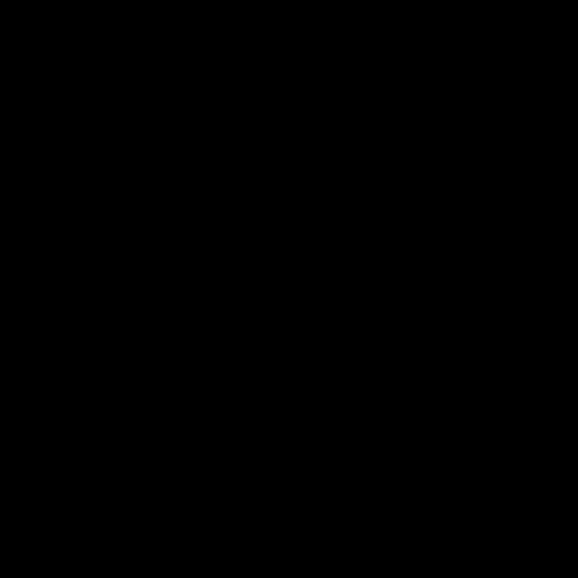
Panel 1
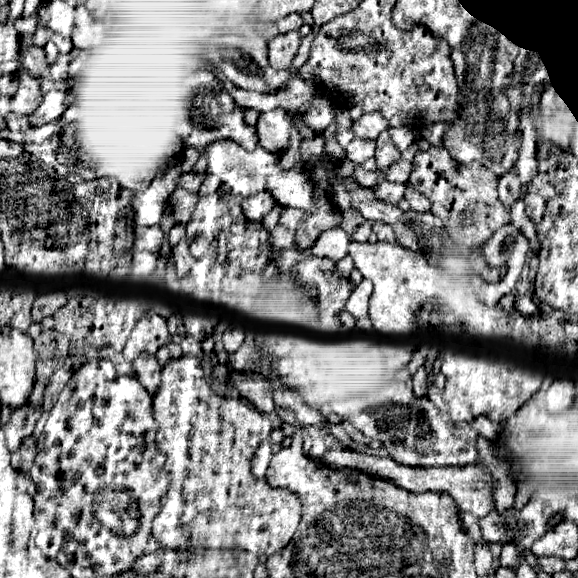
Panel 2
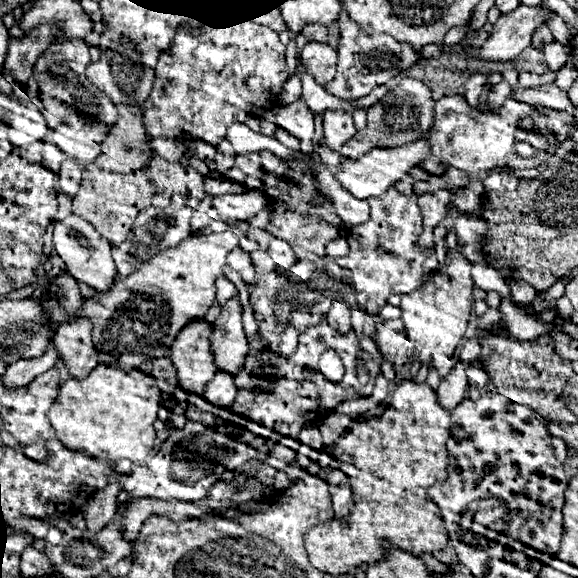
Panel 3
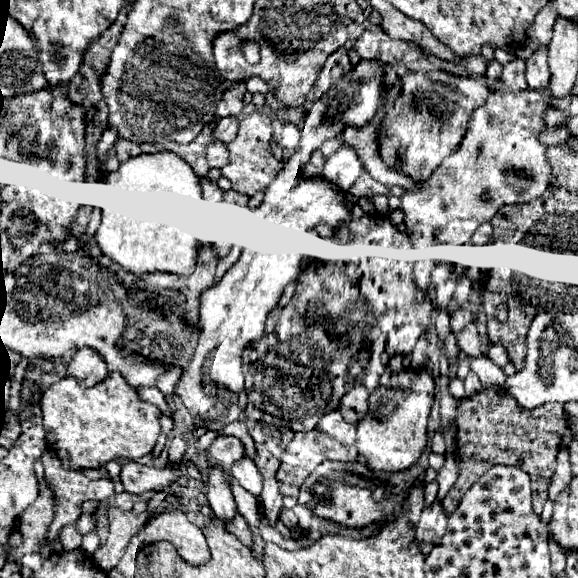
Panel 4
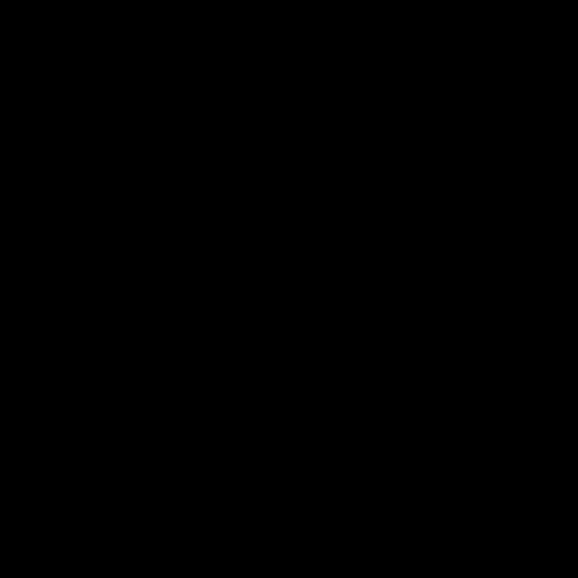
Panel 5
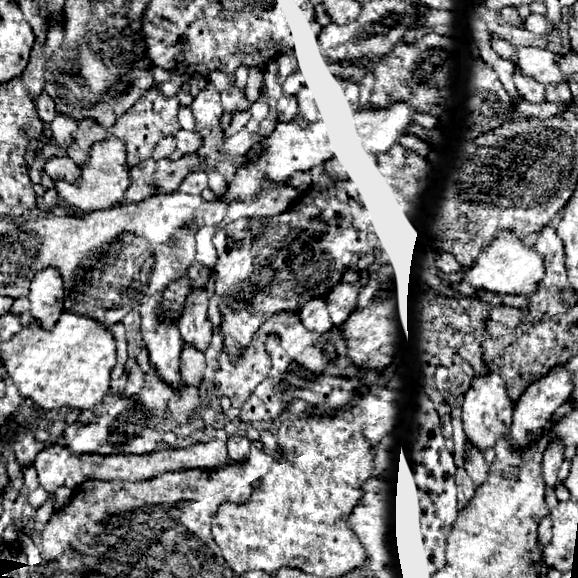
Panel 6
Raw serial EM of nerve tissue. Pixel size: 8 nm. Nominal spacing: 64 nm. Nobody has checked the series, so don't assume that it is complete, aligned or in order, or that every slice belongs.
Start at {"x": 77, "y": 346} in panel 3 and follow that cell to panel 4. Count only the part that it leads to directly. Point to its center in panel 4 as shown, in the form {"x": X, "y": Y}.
{"x": 87, "y": 367}

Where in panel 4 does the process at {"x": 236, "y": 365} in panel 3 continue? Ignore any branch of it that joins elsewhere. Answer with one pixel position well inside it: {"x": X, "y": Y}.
{"x": 228, "y": 448}

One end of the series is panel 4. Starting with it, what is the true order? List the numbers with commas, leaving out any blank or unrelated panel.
4, 6, 2, 3

